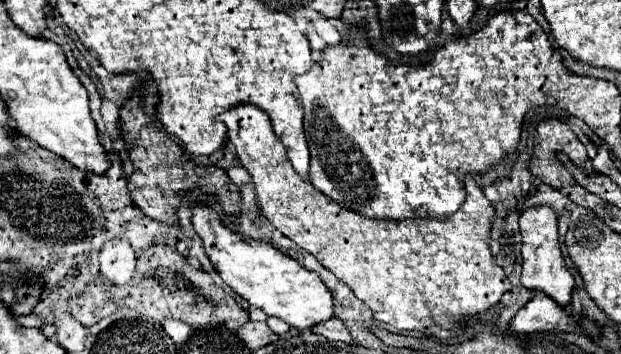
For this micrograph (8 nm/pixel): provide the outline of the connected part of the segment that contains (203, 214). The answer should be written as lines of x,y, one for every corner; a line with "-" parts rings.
193,205
191,223
201,237
205,253
215,271
239,297
249,301
251,307
263,309
267,315
281,317
285,323
299,327
301,331
333,317
333,295
317,273
303,269
295,259
287,257
265,241
241,237
239,233
231,231
227,225
223,225
217,211
207,205

